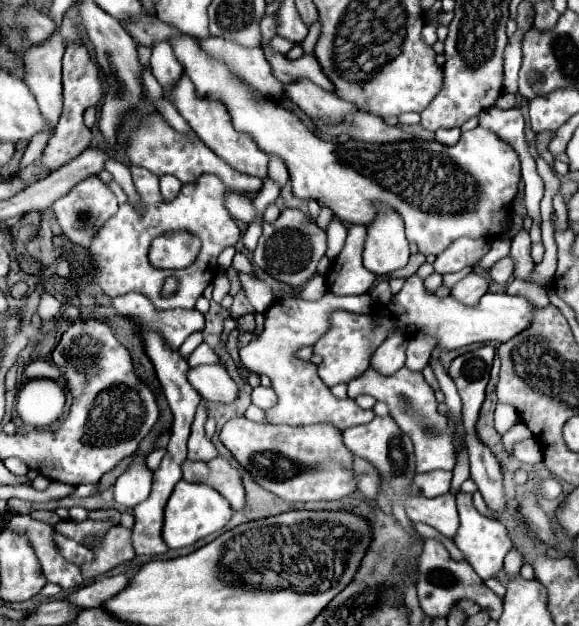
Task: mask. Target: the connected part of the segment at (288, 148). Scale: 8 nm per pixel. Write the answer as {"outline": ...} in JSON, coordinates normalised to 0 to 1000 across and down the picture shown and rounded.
{"outline":[[[311,56],[294,62],[304,91],[311,101],[318,101],[318,113],[328,120],[332,133],[339,136],[339,145],[349,155],[366,155],[373,161],[383,161],[397,184],[408,209],[428,212],[439,219],[446,235],[459,244],[477,244],[494,257],[494,267],[501,273],[504,286],[504,305],[518,318],[546,318],[553,327],[570,331],[580,347],[594,356],[608,359],[636,359],[649,347],[649,324],[663,324],[677,331],[701,356],[701,379],[705,385],[715,385],[732,407],[760,407],[777,388],[784,388],[794,379],[829,382],[829,379],[860,379],[864,375],[864,356],[881,347],[881,327],[888,312],[895,308],[898,296],[898,254],[891,241],[870,228],[857,212],[822,203],[815,209],[801,209],[794,225],[781,235],[763,232],[756,225],[732,225],[732,222],[712,222],[712,225],[691,225],[691,228],[632,228],[632,225],[601,225],[584,235],[580,228],[560,225],[546,219],[504,177],[497,177],[484,165],[470,161],[439,161],[421,136],[411,133],[411,123],[397,117],[390,101],[363,91],[356,81],[345,78],[339,62],[325,56]]]}

